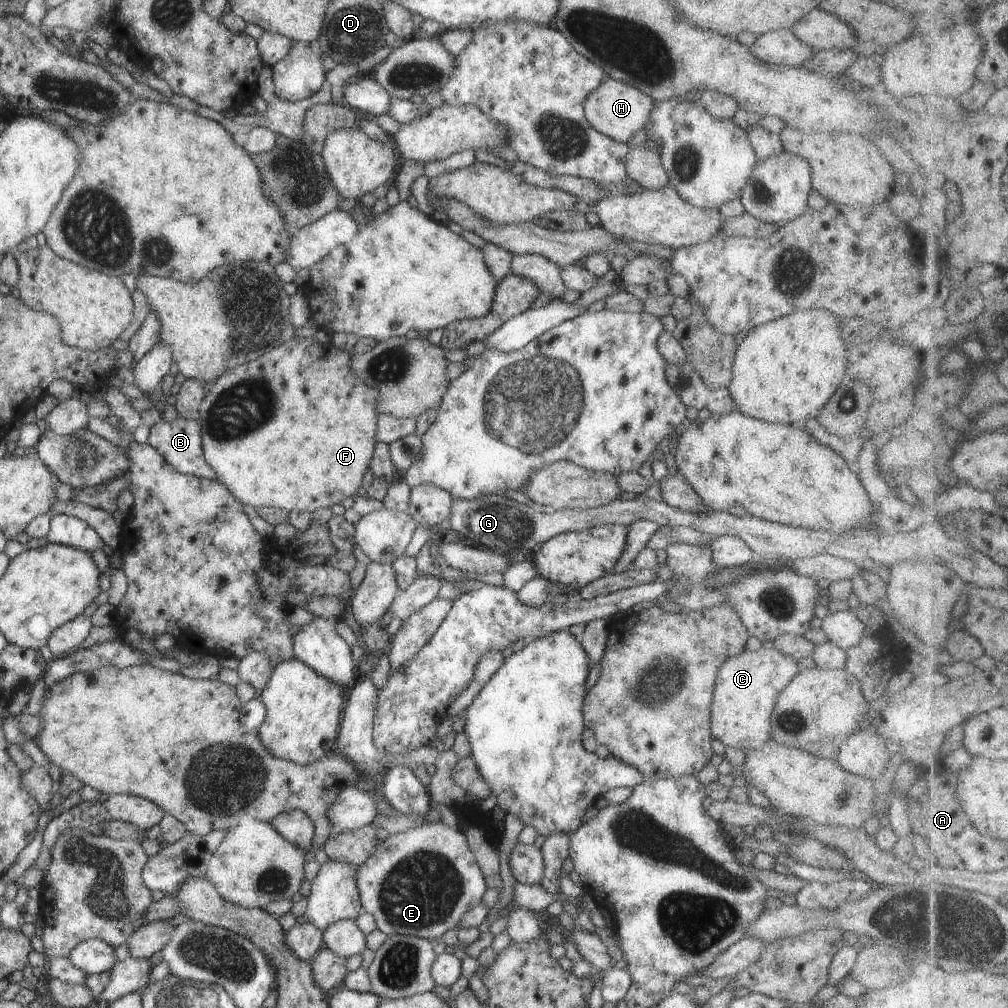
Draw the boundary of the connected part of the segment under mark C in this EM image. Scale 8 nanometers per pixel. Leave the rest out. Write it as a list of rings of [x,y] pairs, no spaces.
[[[761,647],[759,650],[744,649],[738,656],[732,656],[722,662],[716,675],[715,689],[711,702],[711,732],[713,738],[720,740],[725,747],[739,748],[740,750],[757,749],[767,742],[771,730],[771,716],[776,696],[782,688],[794,680],[799,673],[798,661],[794,656],[786,655],[776,649]]]

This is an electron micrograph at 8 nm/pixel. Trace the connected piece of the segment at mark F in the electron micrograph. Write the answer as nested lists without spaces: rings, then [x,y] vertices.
[[[314,337],[296,338],[284,342],[282,346],[273,348],[252,362],[244,363],[234,368],[226,369],[222,376],[207,386],[207,393],[200,405],[199,423],[206,462],[214,468],[218,474],[219,482],[224,483],[229,491],[246,506],[255,508],[274,507],[280,510],[302,510],[314,513],[318,509],[331,508],[334,504],[340,504],[342,500],[355,497],[362,478],[368,470],[377,438],[377,420],[379,413],[379,392],[374,388],[368,388],[356,374],[352,366],[352,352],[335,346],[332,342],[322,343]]]

